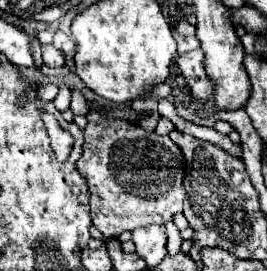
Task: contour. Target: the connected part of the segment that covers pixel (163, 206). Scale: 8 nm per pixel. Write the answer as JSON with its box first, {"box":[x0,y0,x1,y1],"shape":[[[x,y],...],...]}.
{"box":[77,110,183,238],"shape":[[[97,110],[87,114],[83,154],[77,170],[85,178],[91,192],[93,226],[105,238],[117,238],[125,230],[139,226],[167,224],[177,212],[183,212],[183,152],[169,136],[147,132],[127,120],[107,118]]]}

